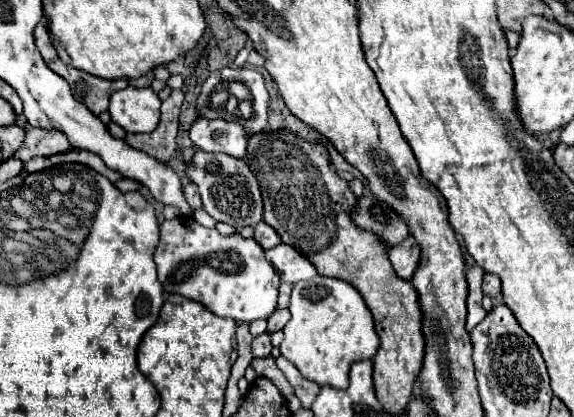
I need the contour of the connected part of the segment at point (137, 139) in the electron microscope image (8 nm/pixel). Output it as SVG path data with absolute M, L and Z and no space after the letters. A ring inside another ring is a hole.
M173 90L171 96L161 104L161 120L153 132L147 134L127 134L125 142L137 150L147 152L149 156L157 158L159 162L167 162L171 156L181 154L183 160L193 158L193 148L179 150L175 144L177 128L179 128L179 106L183 104L183 92Z

